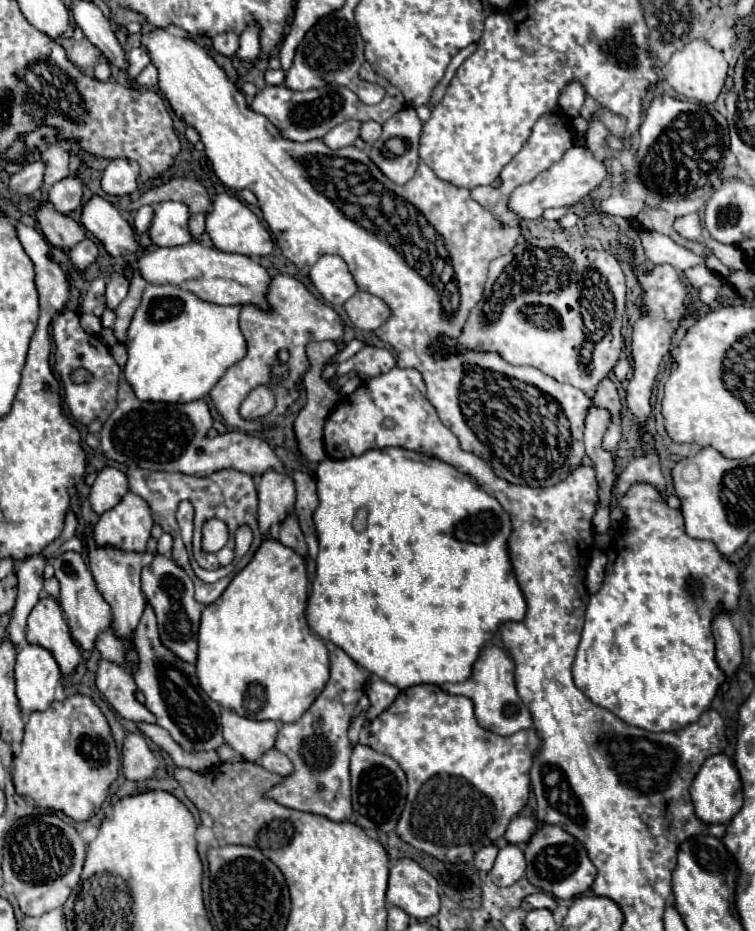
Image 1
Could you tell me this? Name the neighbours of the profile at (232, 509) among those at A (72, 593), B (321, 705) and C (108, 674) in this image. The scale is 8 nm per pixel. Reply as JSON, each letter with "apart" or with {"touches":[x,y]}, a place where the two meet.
{"A":"apart","B":"apart","C":"apart"}

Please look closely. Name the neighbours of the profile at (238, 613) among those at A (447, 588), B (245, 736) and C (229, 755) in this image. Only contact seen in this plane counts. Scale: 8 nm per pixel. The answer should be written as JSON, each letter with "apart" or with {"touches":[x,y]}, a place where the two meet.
{"A":{"touches":[306,618]},"B":{"touches":[249,717]},"C":"apart"}

